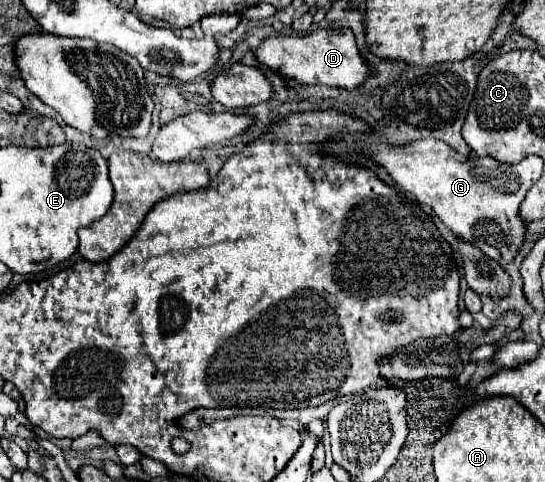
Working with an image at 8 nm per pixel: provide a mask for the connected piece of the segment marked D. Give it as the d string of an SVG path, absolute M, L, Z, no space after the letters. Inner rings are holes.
M348 27L318 29L306 37L286 37L286 35L268 37L256 49L256 59L258 63L262 65L266 63L266 67L302 85L330 85L342 89L354 89L372 75L372 65L360 55L354 33Z

